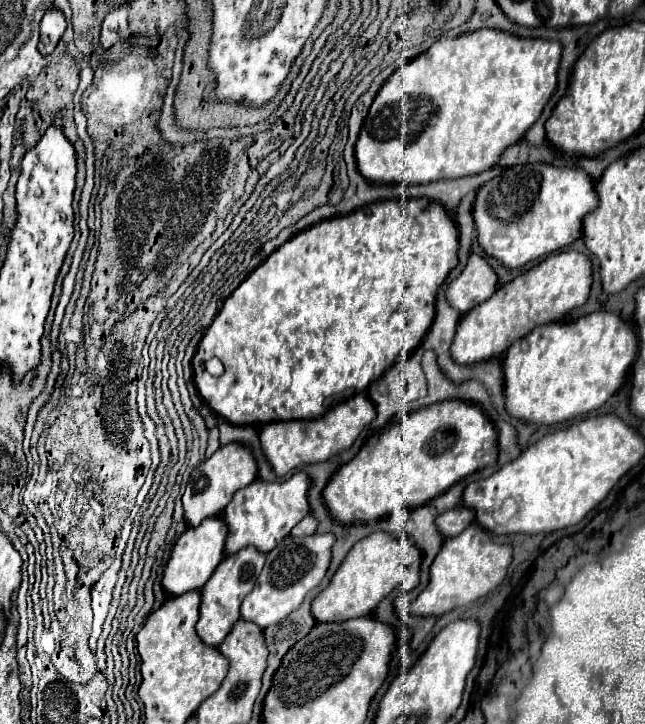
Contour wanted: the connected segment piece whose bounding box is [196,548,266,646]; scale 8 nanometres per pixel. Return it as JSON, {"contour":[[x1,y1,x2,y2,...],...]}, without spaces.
{"contour":[[244,548,242,552,226,556,220,566,214,570,212,578,202,588,202,604,200,604,200,620,196,624,196,632,200,640,208,646,220,646,228,636,234,622,240,618,240,602,252,590,254,578,260,576,266,554,256,552,256,548]]}

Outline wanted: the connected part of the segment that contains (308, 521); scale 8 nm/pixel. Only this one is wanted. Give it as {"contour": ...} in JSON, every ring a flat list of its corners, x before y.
{"contour":[[308,514,304,520,300,520,294,530,292,530,292,536,308,536,308,534,314,534,316,532,316,526,318,526,318,520]]}

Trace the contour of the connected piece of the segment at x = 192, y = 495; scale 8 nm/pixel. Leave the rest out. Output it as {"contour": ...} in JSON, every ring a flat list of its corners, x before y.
{"contour":[[228,444,216,450,208,460,204,460,194,476,188,480,182,504,184,504,184,516,190,526,198,526,204,518,218,516,224,510,224,504,232,500,236,488,244,488,244,484,252,484,258,476,258,466,252,456,252,452,242,444]]}

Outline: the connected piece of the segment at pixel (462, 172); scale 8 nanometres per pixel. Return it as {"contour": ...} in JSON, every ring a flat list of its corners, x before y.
{"contour":[[484,28,434,42,428,52,398,68,376,94,356,142,360,174,370,182,428,184,474,176,496,166,500,154,522,140,528,128,540,118,556,88,560,58,560,42,520,38,498,28]]}

